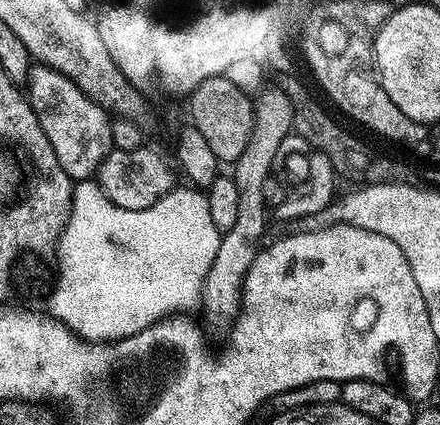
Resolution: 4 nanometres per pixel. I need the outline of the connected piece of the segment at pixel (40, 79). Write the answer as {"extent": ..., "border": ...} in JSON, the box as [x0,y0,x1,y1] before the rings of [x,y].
{"extent":[28,63,112,182],"border":[[[35,63],[31,67],[28,99],[64,174],[68,174],[74,182],[91,179],[112,151],[112,120],[106,109],[92,102],[67,76],[58,75],[47,64]]]}

